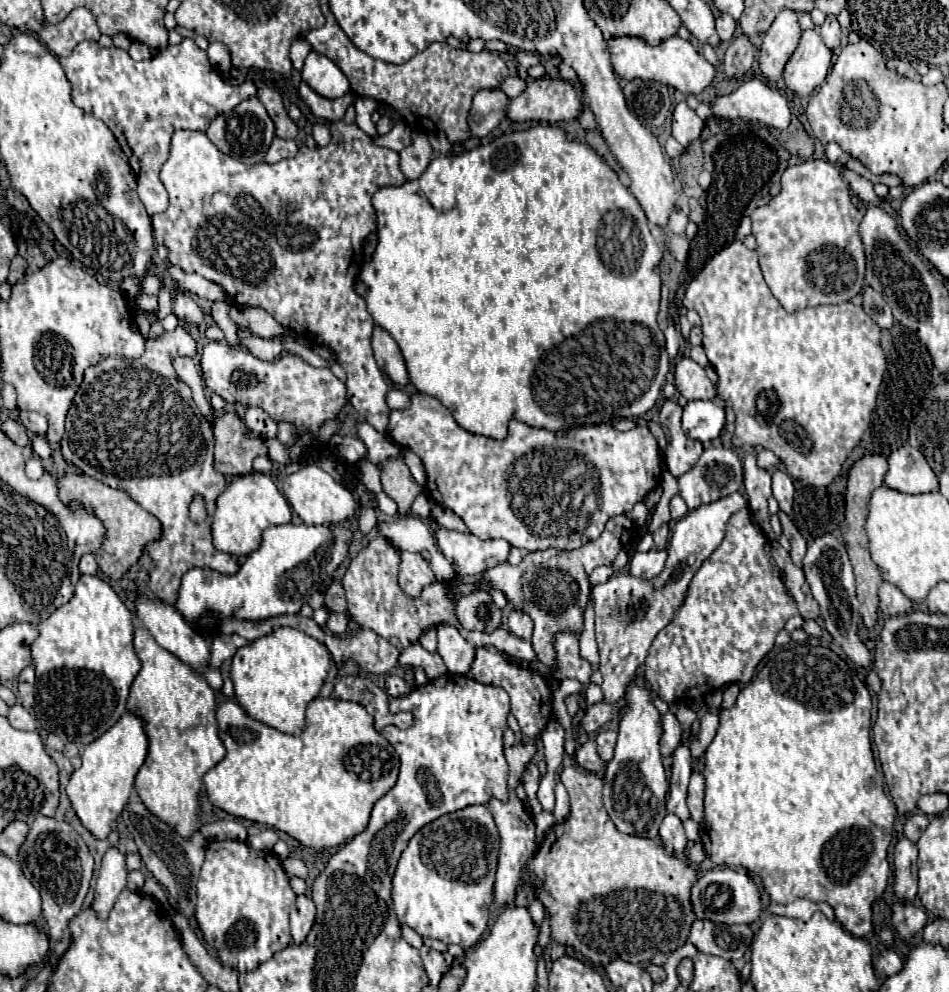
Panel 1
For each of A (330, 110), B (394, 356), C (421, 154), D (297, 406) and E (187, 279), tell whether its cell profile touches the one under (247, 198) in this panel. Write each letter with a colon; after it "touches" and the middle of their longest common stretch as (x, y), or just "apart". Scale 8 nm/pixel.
A: touches (345, 115)
B: touches (374, 357)
C: touches (400, 167)
D: touches (346, 393)
E: touches (200, 276)

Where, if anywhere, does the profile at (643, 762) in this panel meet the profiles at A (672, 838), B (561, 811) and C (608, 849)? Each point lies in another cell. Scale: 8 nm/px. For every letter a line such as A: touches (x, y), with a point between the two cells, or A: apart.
A: touches (659, 824)
B: apart
C: touches (610, 817)

